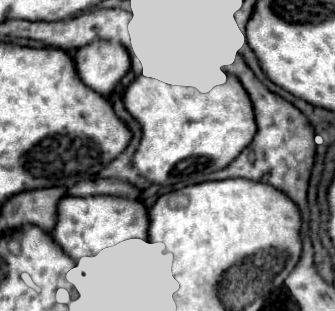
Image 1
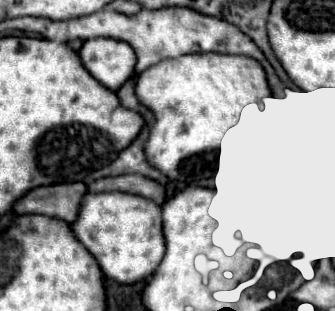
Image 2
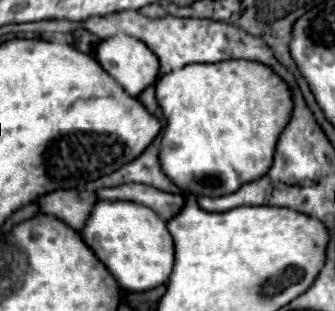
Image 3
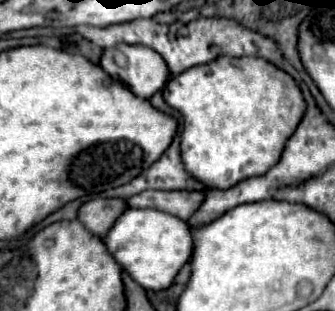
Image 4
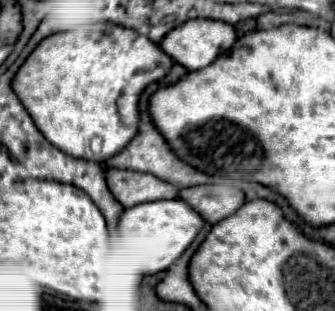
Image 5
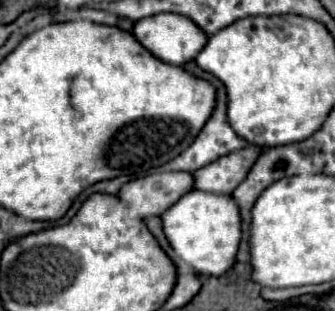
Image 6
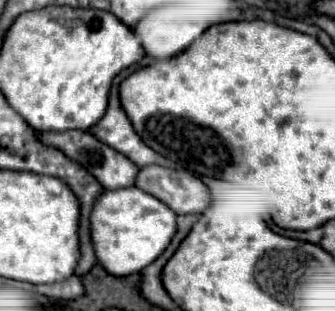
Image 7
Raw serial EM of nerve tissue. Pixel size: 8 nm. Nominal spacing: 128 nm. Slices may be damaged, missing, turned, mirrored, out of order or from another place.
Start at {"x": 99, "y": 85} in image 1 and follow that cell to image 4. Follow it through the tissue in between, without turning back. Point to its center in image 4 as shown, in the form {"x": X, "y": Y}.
{"x": 146, "y": 73}

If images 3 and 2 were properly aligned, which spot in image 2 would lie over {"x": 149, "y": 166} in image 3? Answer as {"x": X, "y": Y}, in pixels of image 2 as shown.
{"x": 155, "y": 153}

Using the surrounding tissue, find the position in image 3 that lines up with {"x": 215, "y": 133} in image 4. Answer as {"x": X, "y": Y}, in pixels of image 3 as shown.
{"x": 216, "y": 124}

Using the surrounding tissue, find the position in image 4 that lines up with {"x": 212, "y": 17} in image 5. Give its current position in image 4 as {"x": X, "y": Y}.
{"x": 136, "y": 38}

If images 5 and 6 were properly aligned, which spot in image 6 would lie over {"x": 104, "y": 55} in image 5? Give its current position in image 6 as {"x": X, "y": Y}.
{"x": 249, "y": 55}

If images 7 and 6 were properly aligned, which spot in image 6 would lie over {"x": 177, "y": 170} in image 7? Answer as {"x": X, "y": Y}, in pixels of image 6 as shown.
{"x": 173, "y": 168}

